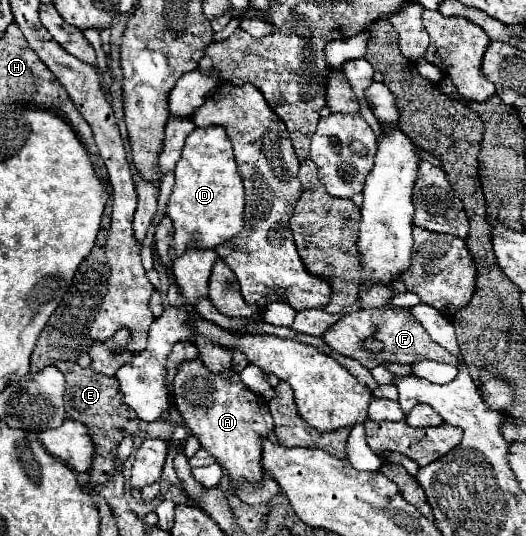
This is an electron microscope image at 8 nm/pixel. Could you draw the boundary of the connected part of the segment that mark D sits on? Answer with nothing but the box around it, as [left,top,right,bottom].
[166,127,244,257]

